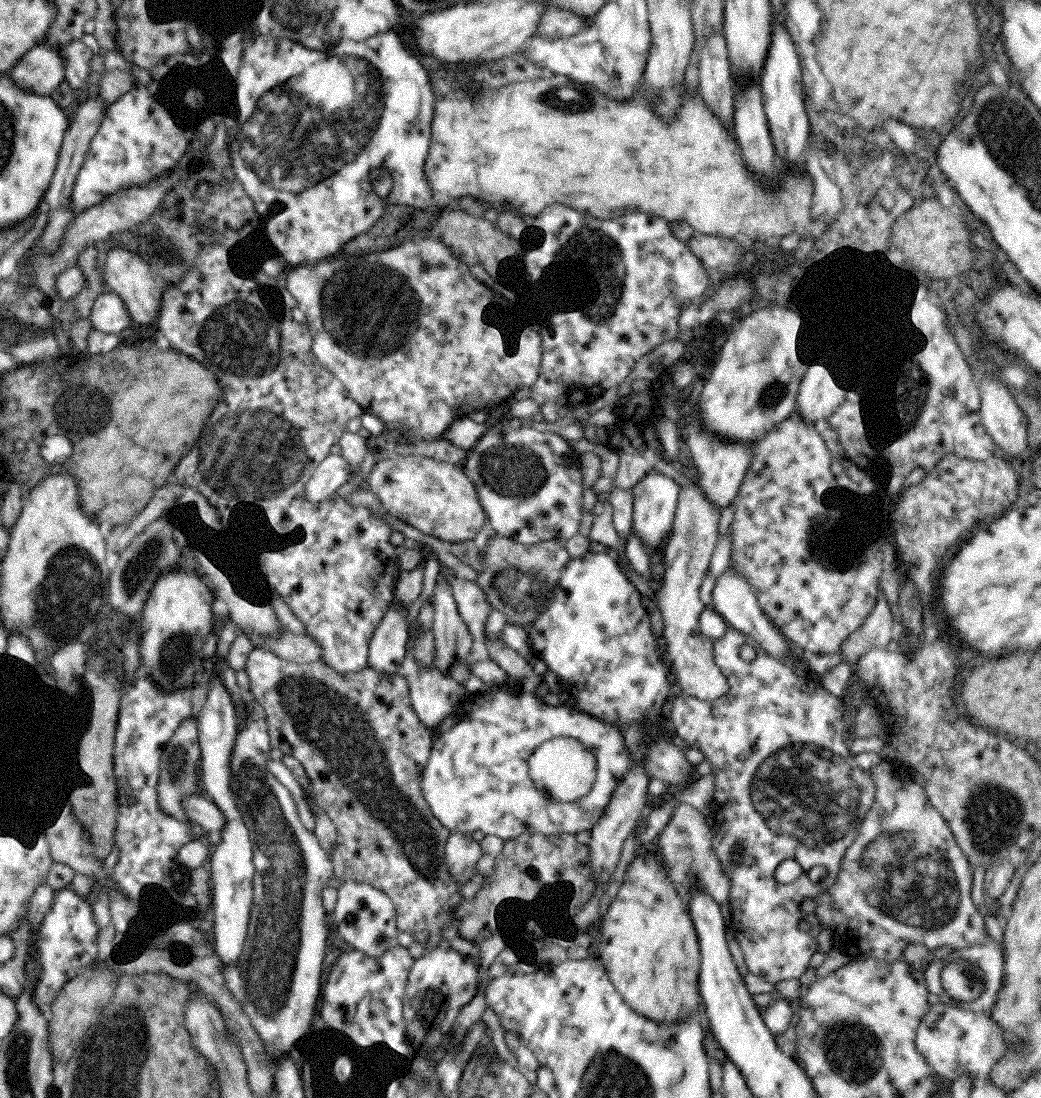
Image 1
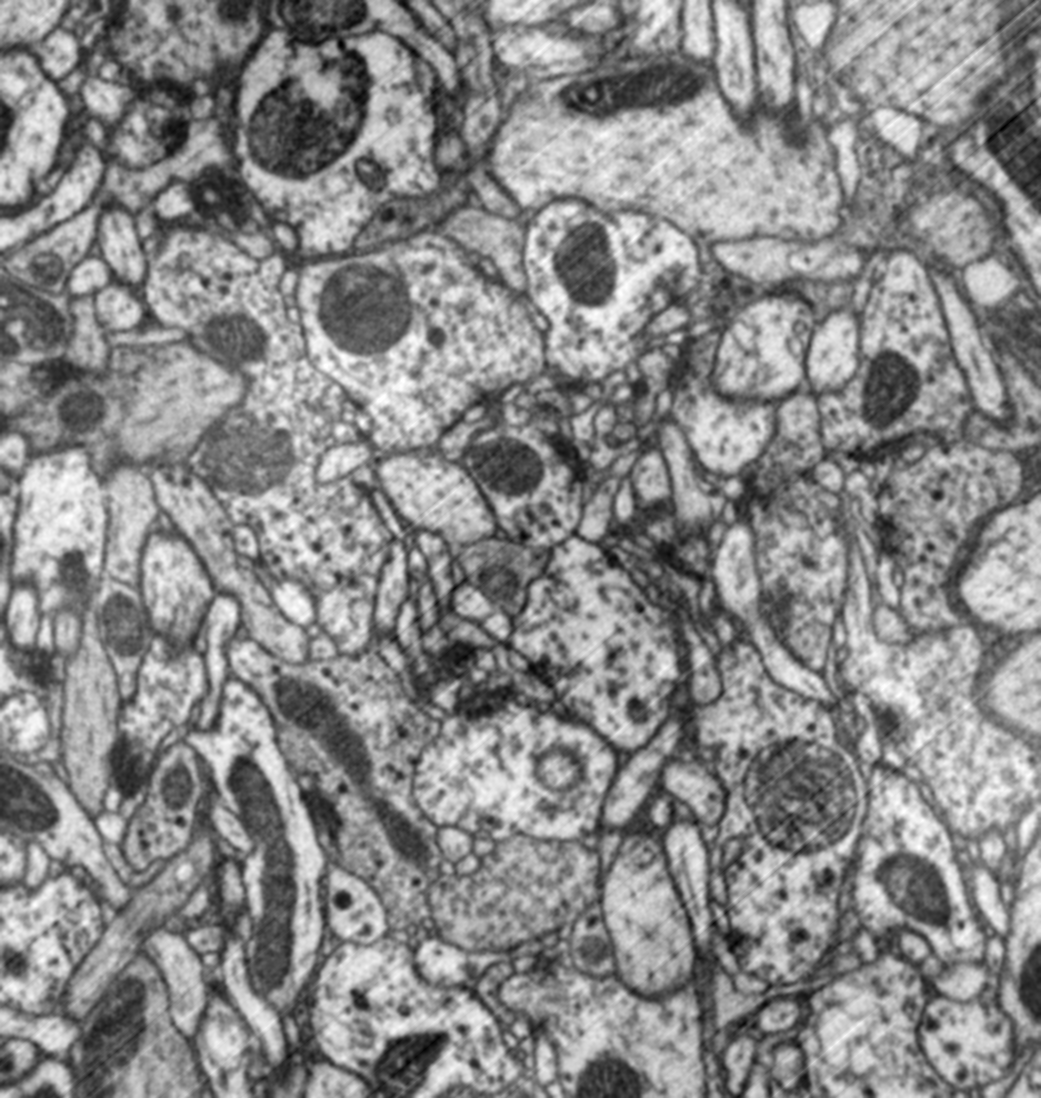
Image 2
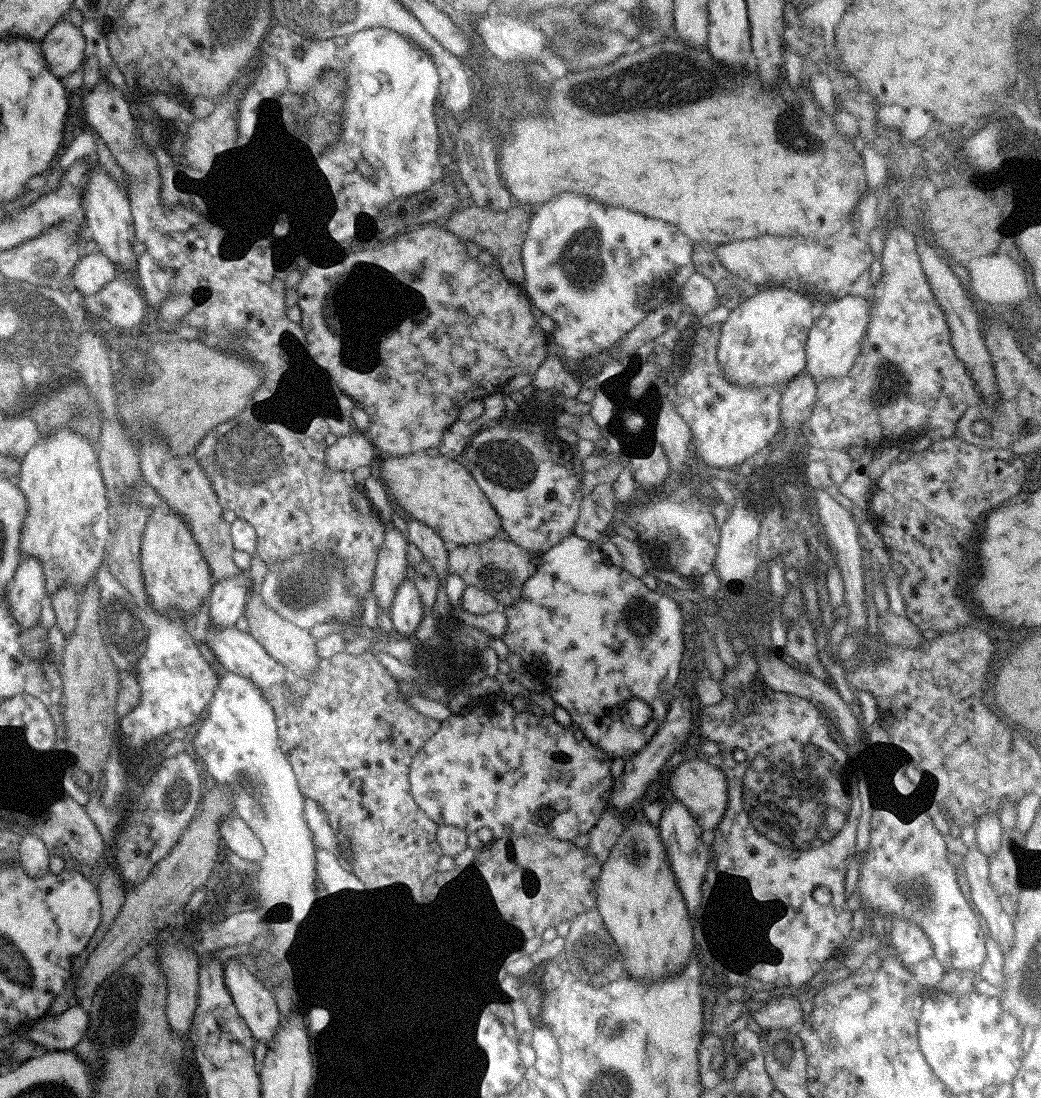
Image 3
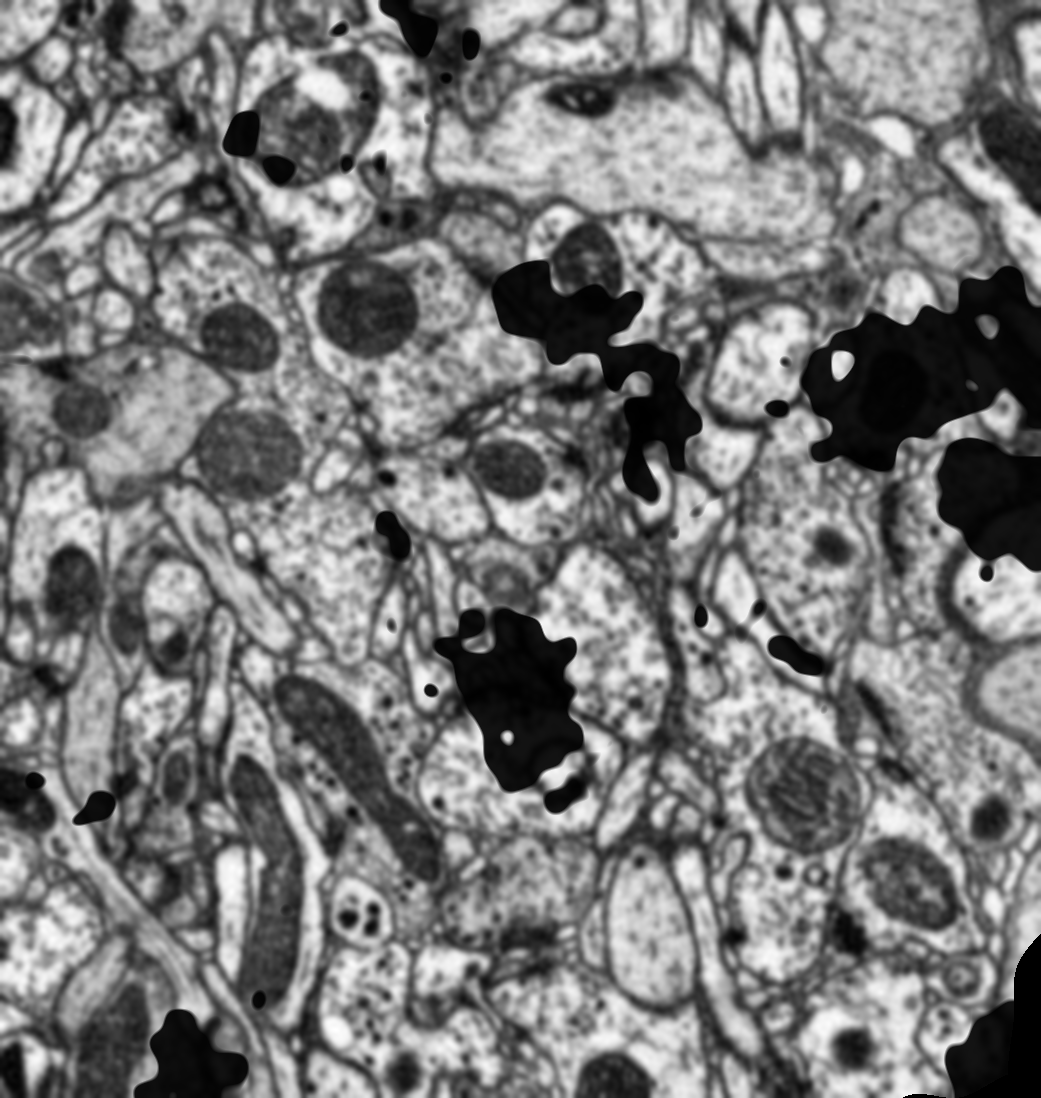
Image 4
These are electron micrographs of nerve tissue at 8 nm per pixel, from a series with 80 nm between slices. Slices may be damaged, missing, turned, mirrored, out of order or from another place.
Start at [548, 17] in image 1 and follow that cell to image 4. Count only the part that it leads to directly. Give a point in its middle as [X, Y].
[576, 19]

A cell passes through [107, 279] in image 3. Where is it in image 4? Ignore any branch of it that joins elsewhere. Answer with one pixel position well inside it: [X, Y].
[87, 275]

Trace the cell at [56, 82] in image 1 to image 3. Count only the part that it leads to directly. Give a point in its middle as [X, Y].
[64, 48]

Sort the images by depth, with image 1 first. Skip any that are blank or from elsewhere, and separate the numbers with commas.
1, 4, 2, 3

